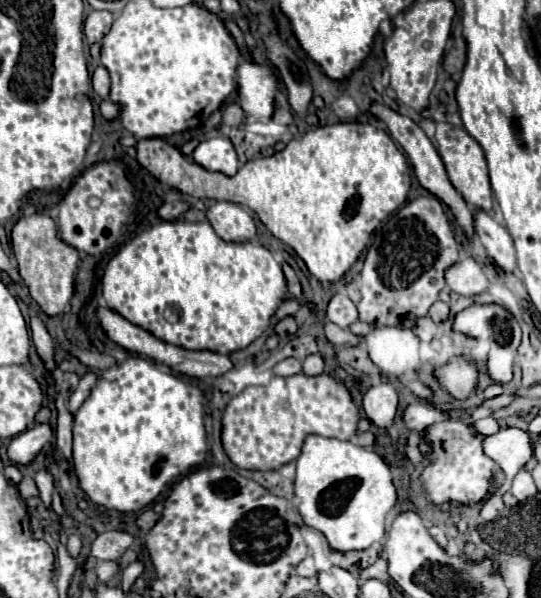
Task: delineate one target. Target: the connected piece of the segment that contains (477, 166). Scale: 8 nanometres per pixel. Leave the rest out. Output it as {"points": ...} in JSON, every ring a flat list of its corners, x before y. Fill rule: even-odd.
{"points":[[445,122,445,124,437,124,435,144,437,144,437,152,443,158,443,164,447,168,451,184,459,190,459,194,465,198,465,202,471,204,471,206,477,206,477,208,483,208,483,210,491,212,491,196,493,196,493,192,491,192,489,176,487,176,485,154,483,154,483,148,479,146,479,142,471,134,467,134,463,128]]}

